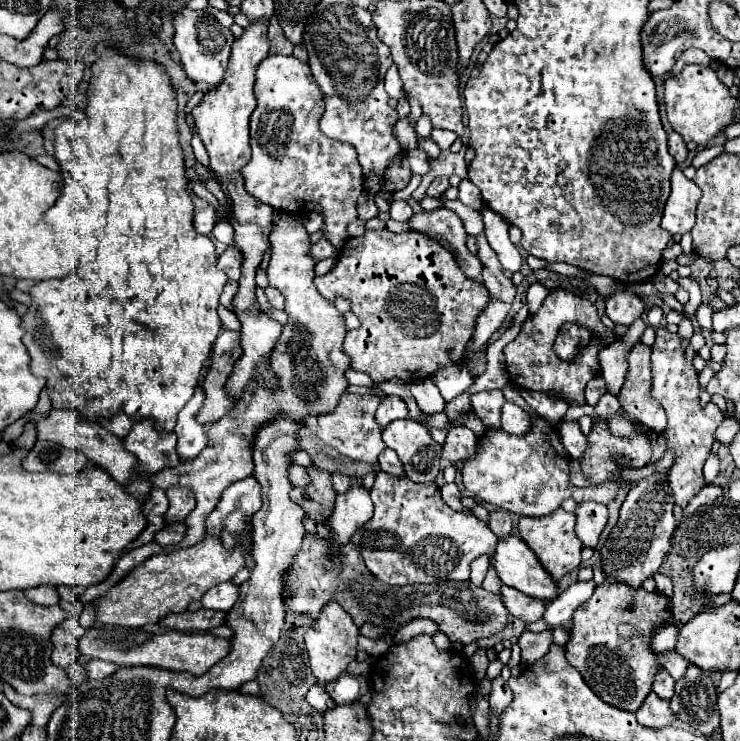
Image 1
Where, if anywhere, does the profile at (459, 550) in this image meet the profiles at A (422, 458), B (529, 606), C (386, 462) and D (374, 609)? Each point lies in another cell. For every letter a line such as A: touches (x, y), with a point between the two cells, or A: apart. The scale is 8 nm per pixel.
A: touches (417, 482)
B: apart
C: touches (392, 475)
D: touches (399, 585)

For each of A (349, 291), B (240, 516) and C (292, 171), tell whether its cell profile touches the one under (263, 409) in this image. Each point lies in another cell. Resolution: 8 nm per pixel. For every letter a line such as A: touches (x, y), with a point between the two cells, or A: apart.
A: touches (320, 293)
B: touches (219, 499)
C: touches (290, 213)

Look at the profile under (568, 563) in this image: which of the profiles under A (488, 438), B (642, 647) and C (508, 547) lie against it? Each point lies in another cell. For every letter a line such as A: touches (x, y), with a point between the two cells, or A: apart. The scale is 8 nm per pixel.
A: touches (541, 516)
B: apart
C: touches (537, 558)

